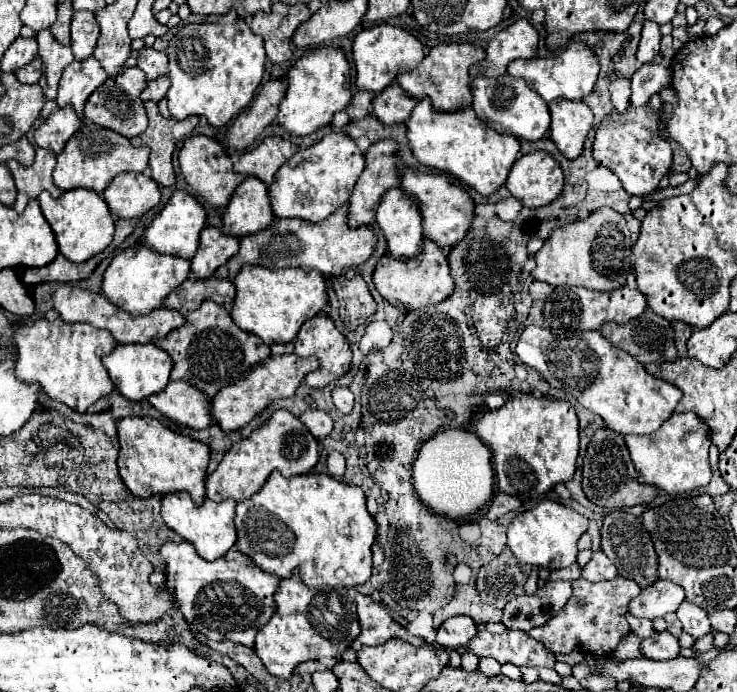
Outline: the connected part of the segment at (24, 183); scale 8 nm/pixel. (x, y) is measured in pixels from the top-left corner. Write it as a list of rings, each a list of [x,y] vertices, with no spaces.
[[[36,148],[36,160],[32,166],[22,166],[14,160],[8,162],[8,168],[18,188],[18,198],[14,202],[14,210],[18,214],[24,212],[30,198],[38,198],[38,194],[44,190],[50,192],[52,198],[58,198],[58,194],[62,194],[52,182],[54,166],[56,166],[56,156],[50,150],[42,148]]]

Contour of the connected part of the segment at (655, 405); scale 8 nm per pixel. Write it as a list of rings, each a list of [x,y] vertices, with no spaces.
[[[526,326],[518,344],[518,358],[538,370],[542,378],[558,390],[572,394],[584,408],[596,412],[610,430],[618,434],[652,434],[674,412],[682,392],[650,376],[638,360],[614,348],[598,330],[592,332],[554,332],[542,326]]]

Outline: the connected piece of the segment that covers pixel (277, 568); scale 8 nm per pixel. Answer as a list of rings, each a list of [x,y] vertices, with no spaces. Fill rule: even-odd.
[[[272,472],[266,486],[236,506],[236,548],[264,572],[290,578],[298,570],[302,582],[314,586],[360,586],[372,576],[372,544],[378,524],[366,508],[358,486],[344,484],[328,474],[284,478]]]

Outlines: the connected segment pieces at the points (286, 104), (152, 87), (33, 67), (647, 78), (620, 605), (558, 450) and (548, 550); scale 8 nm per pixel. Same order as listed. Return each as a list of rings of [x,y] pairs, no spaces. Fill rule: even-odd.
[[[334,46],[306,50],[306,54],[290,68],[286,82],[288,90],[286,98],[280,104],[278,124],[296,136],[306,136],[322,126],[328,126],[332,122],[332,116],[344,110],[352,100],[350,64],[344,52]]]
[[[162,76],[162,78],[154,80],[154,82],[148,82],[146,90],[142,92],[142,102],[150,102],[150,100],[152,100],[152,102],[160,102],[160,100],[166,96],[168,88],[170,88],[168,76]]]
[[[36,58],[34,62],[30,62],[30,64],[26,64],[24,68],[16,70],[14,74],[16,74],[16,78],[18,78],[22,84],[36,84],[38,78],[40,78],[40,74],[42,74],[42,62],[40,62],[40,58]]]
[[[658,60],[658,62],[652,62],[652,64],[644,64],[632,76],[630,106],[632,108],[646,106],[650,96],[662,92],[668,86],[670,86],[670,62],[668,60]]]
[[[616,576],[614,580],[608,582],[588,582],[584,578],[574,580],[574,594],[570,602],[556,614],[552,616],[546,626],[538,626],[530,630],[528,634],[536,640],[540,640],[548,650],[554,654],[568,654],[574,648],[580,648],[590,654],[598,656],[608,656],[624,638],[630,634],[630,624],[626,622],[626,612],[628,604],[632,598],[640,594],[640,588],[634,580]]]
[[[530,394],[510,398],[502,408],[484,414],[476,434],[492,452],[498,488],[510,496],[540,498],[556,484],[568,482],[574,476],[578,418],[566,400],[534,398]]]
[[[540,500],[534,508],[518,514],[508,526],[508,548],[522,564],[560,570],[576,562],[578,538],[588,530],[588,518],[556,500]]]

